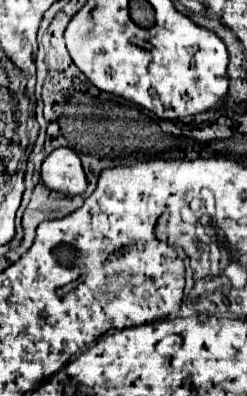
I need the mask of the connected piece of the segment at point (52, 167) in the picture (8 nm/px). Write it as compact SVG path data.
M69 147L55 149L41 167L41 181L55 191L79 195L87 187L87 179L77 153Z

